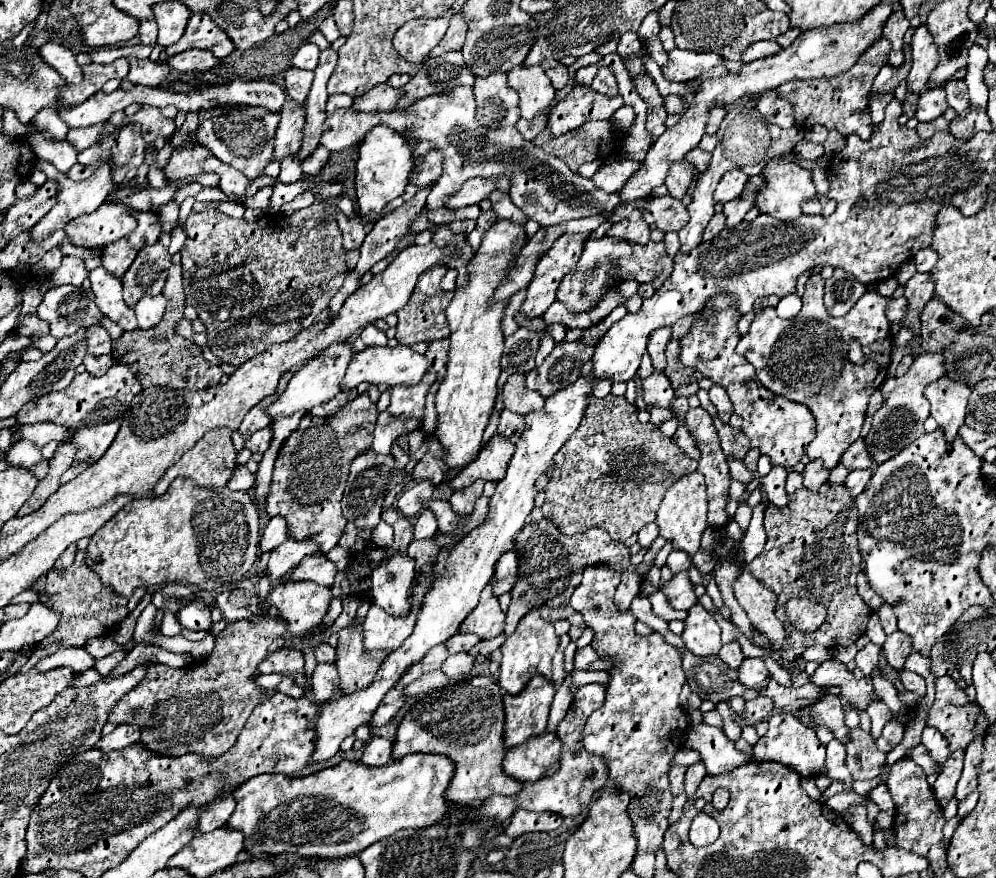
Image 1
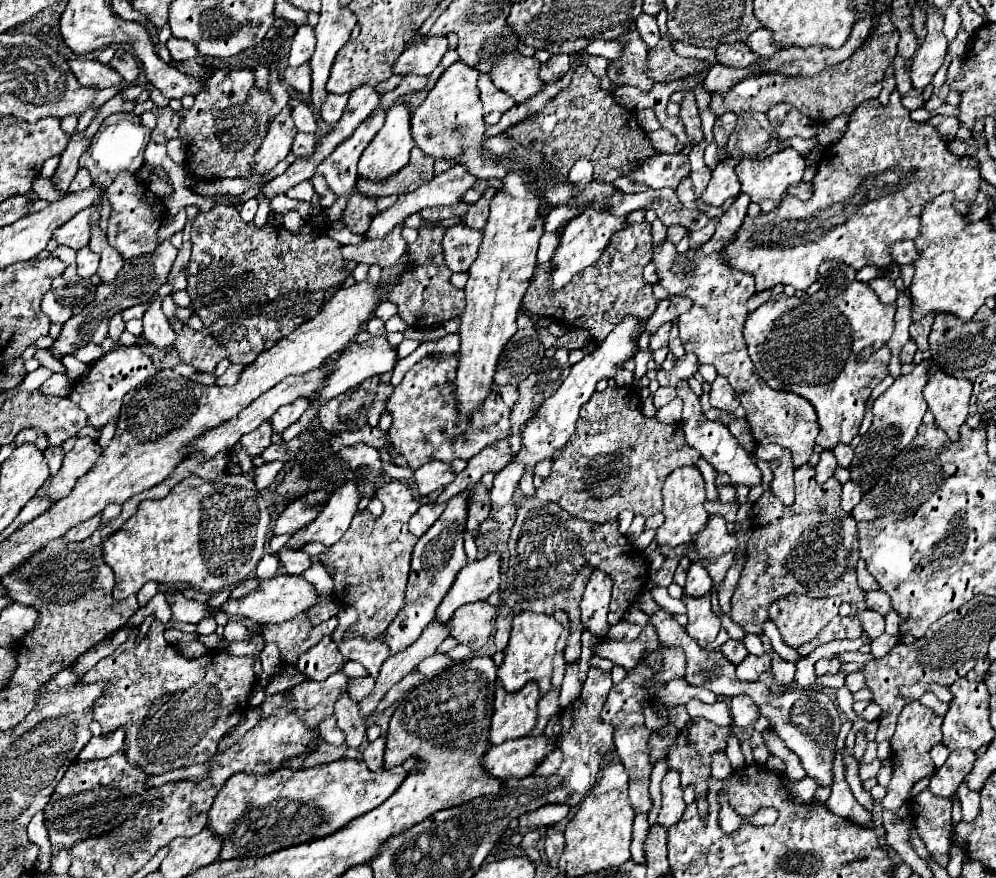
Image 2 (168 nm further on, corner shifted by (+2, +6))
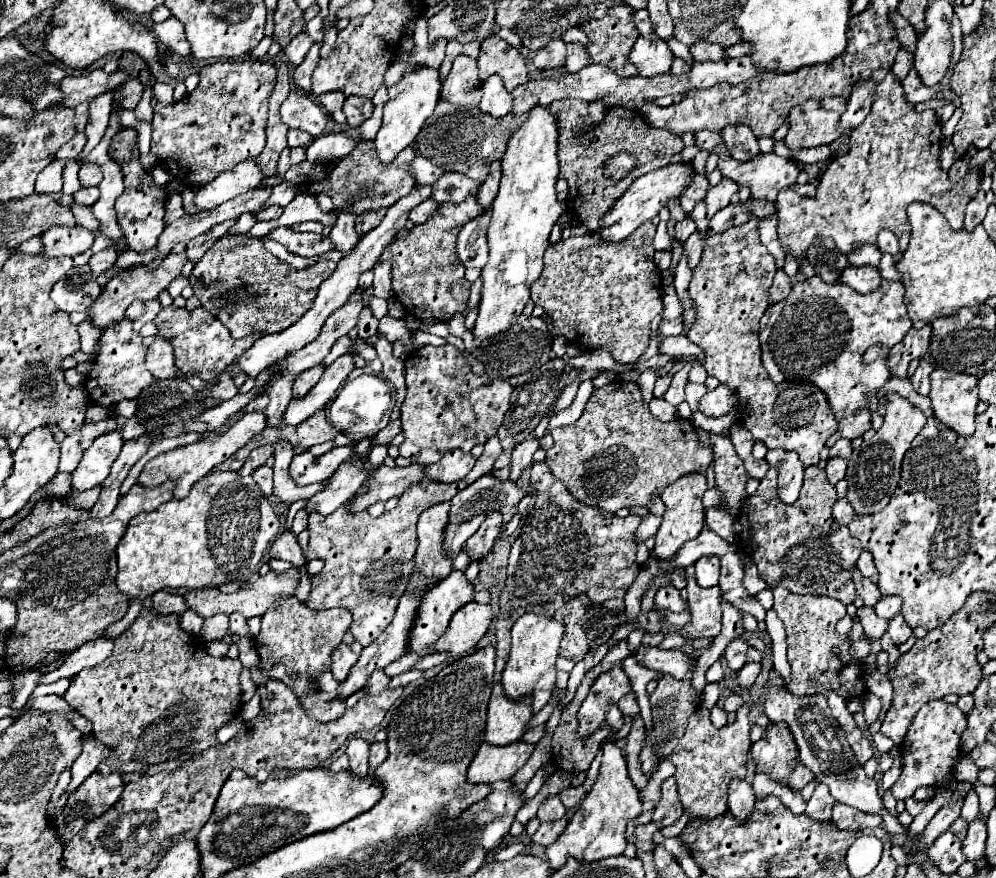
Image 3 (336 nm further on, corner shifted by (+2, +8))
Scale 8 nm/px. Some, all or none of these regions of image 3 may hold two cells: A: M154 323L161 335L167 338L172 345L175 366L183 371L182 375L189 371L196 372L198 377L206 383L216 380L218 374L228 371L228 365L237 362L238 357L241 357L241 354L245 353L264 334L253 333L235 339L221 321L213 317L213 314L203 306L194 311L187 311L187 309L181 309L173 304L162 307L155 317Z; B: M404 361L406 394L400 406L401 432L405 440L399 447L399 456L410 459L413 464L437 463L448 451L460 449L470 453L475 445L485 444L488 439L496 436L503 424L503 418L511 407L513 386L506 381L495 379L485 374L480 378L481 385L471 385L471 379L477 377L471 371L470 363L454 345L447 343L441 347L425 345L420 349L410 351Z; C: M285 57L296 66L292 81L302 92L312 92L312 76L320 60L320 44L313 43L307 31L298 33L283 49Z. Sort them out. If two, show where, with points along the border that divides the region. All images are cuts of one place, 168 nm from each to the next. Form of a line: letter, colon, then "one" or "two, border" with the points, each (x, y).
A: one
B: one
C: two, border (313, 43), (302, 60), (295, 65)

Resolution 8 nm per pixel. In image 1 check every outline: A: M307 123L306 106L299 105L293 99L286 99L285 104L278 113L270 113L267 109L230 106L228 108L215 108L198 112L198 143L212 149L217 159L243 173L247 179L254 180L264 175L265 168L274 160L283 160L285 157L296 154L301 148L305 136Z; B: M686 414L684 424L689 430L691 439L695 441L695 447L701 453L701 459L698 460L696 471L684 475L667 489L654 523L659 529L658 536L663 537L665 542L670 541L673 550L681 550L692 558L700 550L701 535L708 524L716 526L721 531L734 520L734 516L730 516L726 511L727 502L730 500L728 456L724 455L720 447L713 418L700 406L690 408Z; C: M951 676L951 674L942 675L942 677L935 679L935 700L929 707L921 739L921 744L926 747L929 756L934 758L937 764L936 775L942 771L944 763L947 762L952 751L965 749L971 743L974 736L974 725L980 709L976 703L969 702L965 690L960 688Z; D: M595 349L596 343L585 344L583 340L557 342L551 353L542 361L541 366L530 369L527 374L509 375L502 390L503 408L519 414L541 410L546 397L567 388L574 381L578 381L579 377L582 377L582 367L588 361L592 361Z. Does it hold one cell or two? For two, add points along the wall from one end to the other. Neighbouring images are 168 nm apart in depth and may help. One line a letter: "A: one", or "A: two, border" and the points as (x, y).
A: two, border (278, 114), (279, 121), (273, 139), (274, 159)
B: two, border (696, 471), (703, 477), (708, 523)
C: two, border (926, 726), (932, 726), (946, 740), (951, 751)
D: two, border (526, 374), (525, 385), (538, 392), (544, 398)

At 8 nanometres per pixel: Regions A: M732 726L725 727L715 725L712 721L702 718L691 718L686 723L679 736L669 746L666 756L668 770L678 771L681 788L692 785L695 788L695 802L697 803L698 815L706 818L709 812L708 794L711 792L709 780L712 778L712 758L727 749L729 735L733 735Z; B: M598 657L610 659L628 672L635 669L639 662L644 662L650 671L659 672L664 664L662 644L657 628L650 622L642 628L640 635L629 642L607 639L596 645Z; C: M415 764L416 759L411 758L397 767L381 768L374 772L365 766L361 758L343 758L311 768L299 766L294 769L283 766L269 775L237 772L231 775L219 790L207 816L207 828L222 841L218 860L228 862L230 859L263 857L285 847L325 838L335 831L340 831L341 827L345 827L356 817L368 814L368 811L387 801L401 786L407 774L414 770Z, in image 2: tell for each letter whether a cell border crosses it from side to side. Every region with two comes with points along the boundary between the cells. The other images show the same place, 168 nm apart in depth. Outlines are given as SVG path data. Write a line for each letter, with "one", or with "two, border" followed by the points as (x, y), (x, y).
A: one
B: one
C: one

